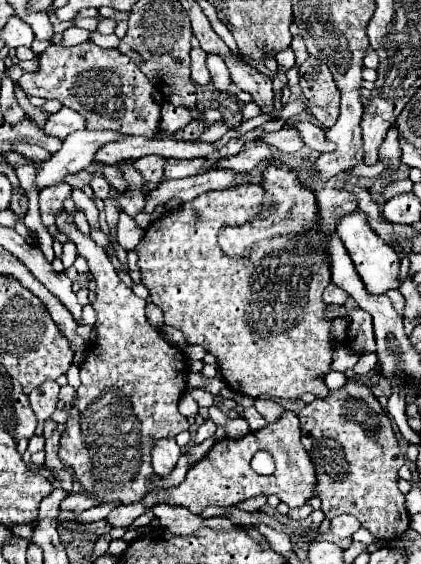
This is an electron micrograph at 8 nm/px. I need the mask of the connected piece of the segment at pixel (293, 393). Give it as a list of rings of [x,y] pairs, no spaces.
[[[222,192],[202,194],[202,196],[198,196],[190,202],[184,202],[180,206],[180,210],[170,212],[162,218],[154,220],[148,226],[148,230],[146,230],[144,238],[140,240],[140,244],[134,248],[134,252],[138,254],[142,284],[150,290],[152,302],[164,312],[164,324],[182,330],[188,344],[200,344],[206,352],[214,354],[226,384],[236,392],[242,392],[242,394],[252,396],[252,398],[260,398],[260,396],[300,398],[302,394],[312,392],[316,398],[326,398],[328,388],[326,388],[322,376],[330,370],[330,364],[332,364],[332,358],[334,358],[334,340],[332,340],[332,332],[330,332],[332,320],[326,318],[328,304],[322,300],[322,292],[330,284],[330,262],[328,262],[328,254],[324,252],[324,246],[320,244],[320,240],[316,236],[298,236],[296,240],[264,240],[256,246],[256,250],[252,252],[252,256],[246,262],[236,262],[236,260],[228,258],[216,242],[216,236],[218,236],[220,228],[226,226],[226,222],[230,222],[230,198],[226,198],[226,194],[222,194]]]

